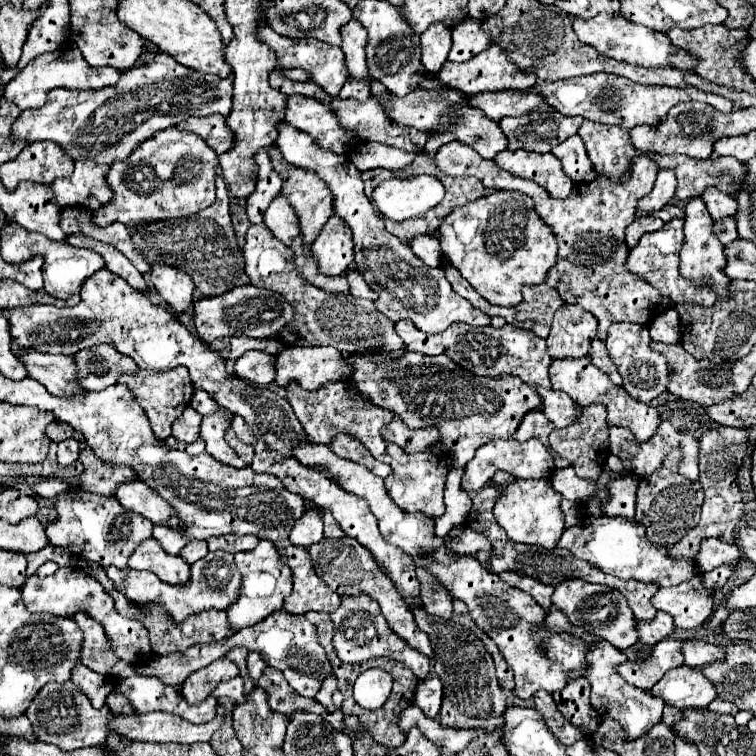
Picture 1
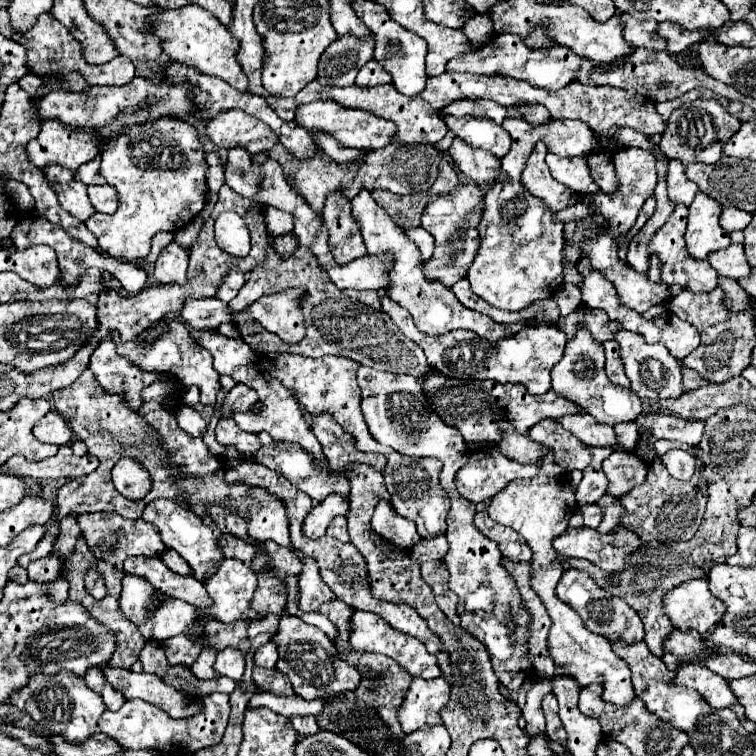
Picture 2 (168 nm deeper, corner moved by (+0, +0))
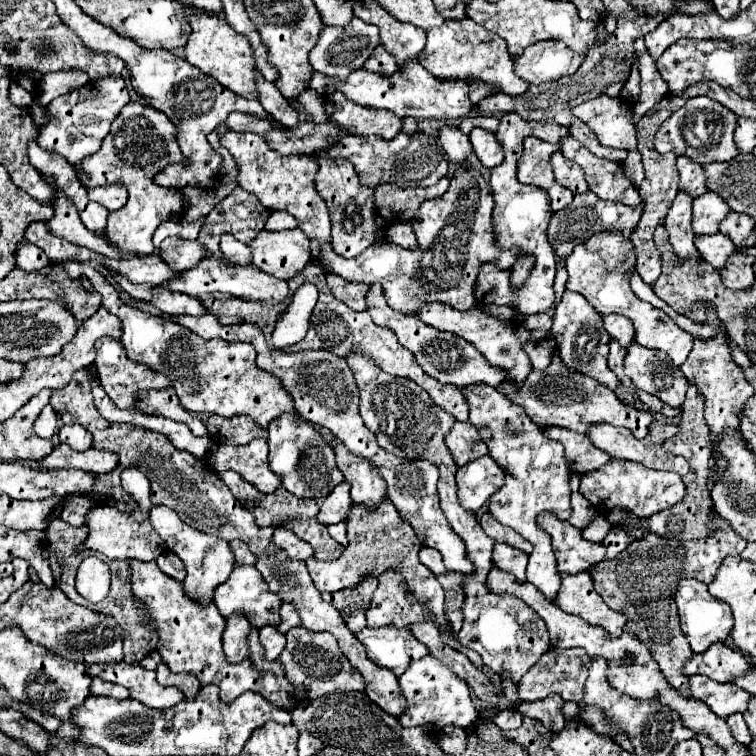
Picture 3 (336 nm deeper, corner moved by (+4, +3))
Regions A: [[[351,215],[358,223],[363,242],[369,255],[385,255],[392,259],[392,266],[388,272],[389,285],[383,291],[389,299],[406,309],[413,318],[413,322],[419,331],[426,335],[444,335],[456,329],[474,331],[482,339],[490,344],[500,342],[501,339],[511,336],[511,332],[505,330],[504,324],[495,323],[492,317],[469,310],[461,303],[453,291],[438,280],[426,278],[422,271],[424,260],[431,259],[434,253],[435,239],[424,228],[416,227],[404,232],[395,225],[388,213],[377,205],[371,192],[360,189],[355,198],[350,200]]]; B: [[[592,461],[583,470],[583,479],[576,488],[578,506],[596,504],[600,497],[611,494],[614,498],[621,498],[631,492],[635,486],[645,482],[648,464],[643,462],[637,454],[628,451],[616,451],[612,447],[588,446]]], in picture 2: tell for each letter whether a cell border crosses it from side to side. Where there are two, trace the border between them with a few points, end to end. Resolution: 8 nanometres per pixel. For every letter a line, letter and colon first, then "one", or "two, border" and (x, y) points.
A: two, border (406, 232), (406, 236), (420, 251), (420, 255), (424, 259)
B: two, border (613, 449), (601, 464), (601, 469), (607, 480), (606, 493)

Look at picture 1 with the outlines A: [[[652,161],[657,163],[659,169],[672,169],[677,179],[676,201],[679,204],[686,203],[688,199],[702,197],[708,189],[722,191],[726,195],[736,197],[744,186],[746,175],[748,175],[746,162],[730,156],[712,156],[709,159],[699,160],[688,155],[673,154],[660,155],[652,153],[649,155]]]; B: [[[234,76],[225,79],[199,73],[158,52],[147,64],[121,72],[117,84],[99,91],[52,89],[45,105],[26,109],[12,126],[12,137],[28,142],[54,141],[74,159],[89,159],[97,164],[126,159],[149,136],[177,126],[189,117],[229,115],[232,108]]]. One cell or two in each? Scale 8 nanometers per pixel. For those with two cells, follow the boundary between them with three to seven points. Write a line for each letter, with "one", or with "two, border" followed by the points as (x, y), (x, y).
A: one
B: one

